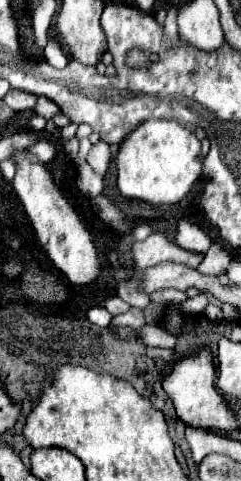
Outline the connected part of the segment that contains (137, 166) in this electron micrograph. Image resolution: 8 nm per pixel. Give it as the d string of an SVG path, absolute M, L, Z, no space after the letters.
M145 120L119 146L115 156L117 188L125 198L149 204L177 204L201 176L201 142L175 120Z

